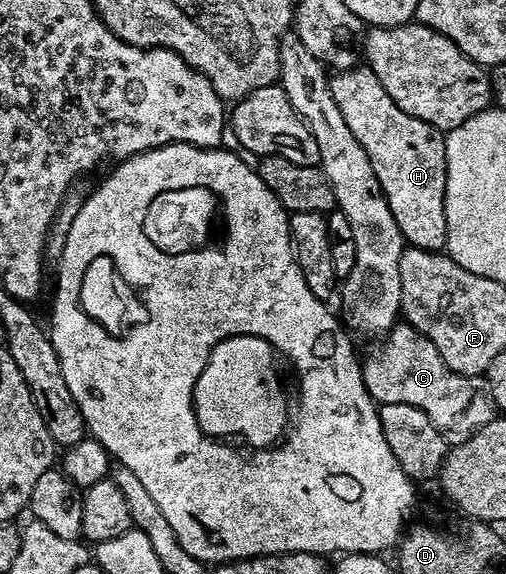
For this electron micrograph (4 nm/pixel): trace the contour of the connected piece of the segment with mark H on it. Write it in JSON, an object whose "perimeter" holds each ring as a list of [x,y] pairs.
{"perimeter":[[[345,67],[334,73],[337,74],[329,77],[331,95],[339,106],[339,111],[343,111],[343,119],[347,119],[351,135],[355,135],[363,151],[367,151],[367,159],[371,159],[371,167],[381,185],[382,193],[385,194],[385,201],[391,207],[391,215],[395,215],[395,223],[399,223],[399,231],[414,249],[444,250],[447,231],[445,133],[433,125],[423,123],[423,119],[415,119],[415,115],[407,115],[407,111],[399,111],[391,95],[383,91],[383,83],[379,83],[379,79],[375,79],[375,75],[367,67]]]}

